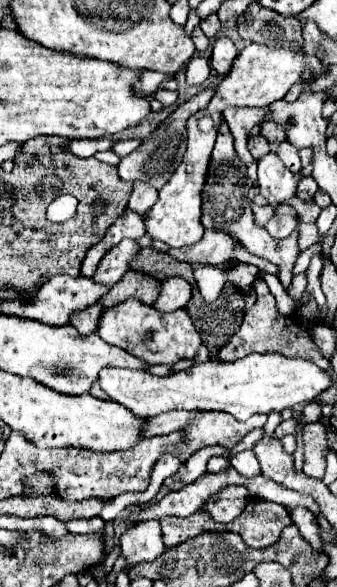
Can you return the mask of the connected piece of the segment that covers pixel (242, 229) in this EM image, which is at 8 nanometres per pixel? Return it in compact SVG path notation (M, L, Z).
M224 123L220 129L218 129L218 137L216 137L216 143L214 143L214 151L212 151L212 165L210 165L210 173L208 173L208 181L204 185L204 193L202 193L202 225L204 227L212 227L212 229L218 229L218 231L224 231L224 233L234 233L238 237L238 241L256 257L262 257L270 263L274 263L278 267L278 273L276 277L280 279L280 283L284 285L284 289L288 291L290 283L292 283L292 269L294 269L294 263L300 255L300 247L297 242L297 228L285 239L278 241L278 239L272 239L268 235L268 231L264 227L258 227L254 223L254 213L252 213L252 203L250 203L250 191L252 191L252 185L248 183L248 177L246 177L246 169L240 165L238 157L236 157L236 151L234 151L234 137L228 129L228 125Z

